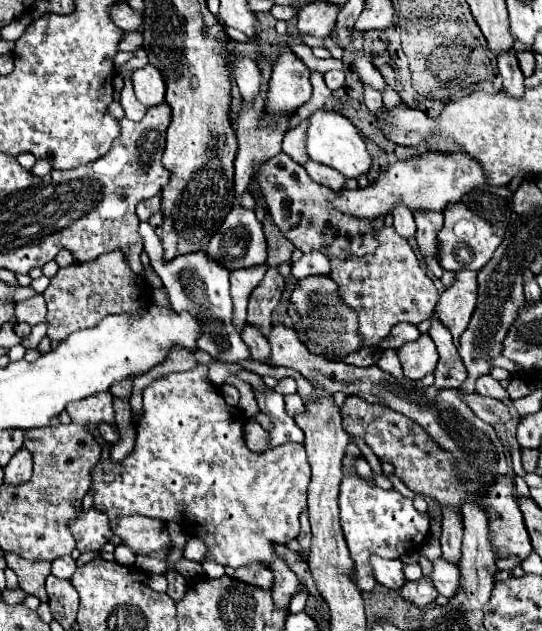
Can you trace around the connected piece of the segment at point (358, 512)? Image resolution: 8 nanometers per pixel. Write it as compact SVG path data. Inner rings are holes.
M347 453L343 457L343 467L347 469L347 475L341 481L339 489L339 511L341 511L341 527L343 535L349 547L349 553L355 561L355 577L361 591L369 591L375 585L375 579L371 575L369 557L373 553L387 557L387 559L399 559L401 555L419 549L425 537L429 535L429 513L421 513L413 507L413 501L409 497L403 497L395 489L381 489L371 487L363 477L357 475L355 463L359 455Z

